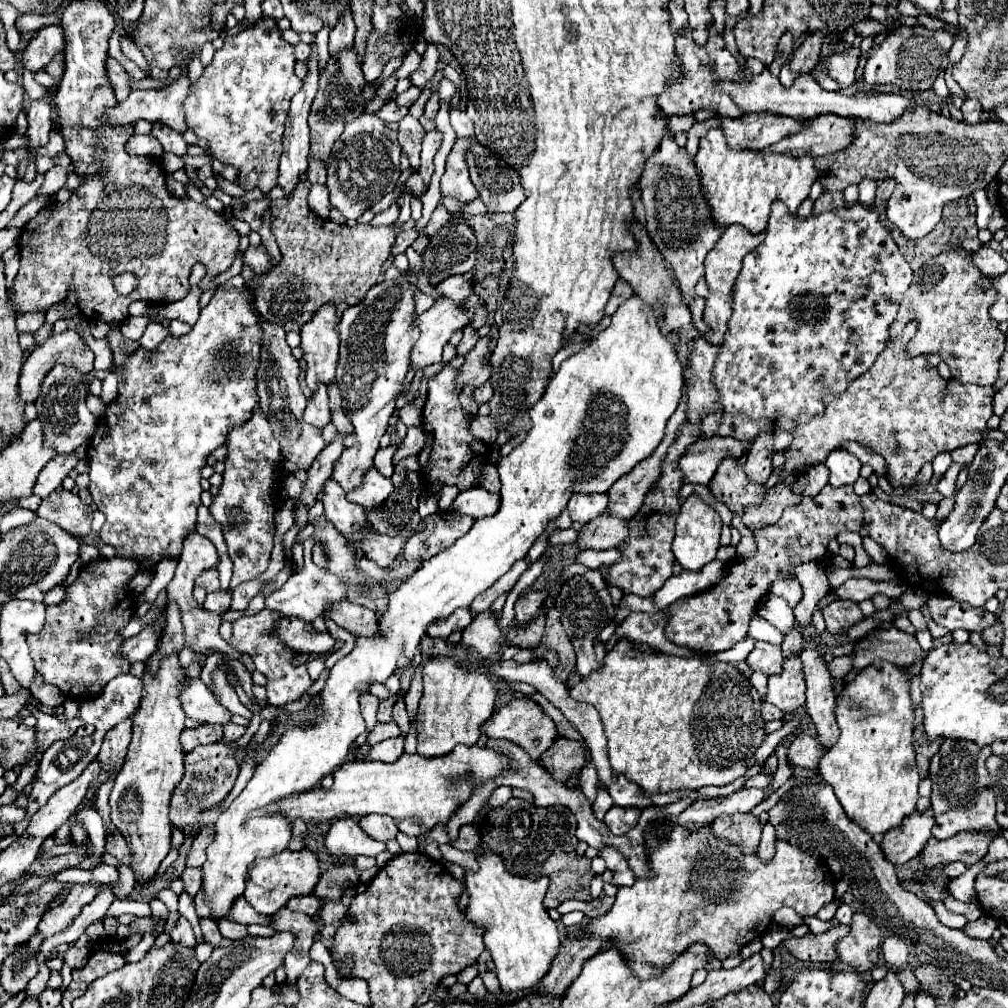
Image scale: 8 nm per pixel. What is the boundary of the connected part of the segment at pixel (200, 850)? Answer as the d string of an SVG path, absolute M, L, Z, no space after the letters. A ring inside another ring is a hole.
M200 833L194 841L192 841L192 847L190 847L190 853L186 857L186 865L190 867L200 867L204 861L206 861L206 847L212 843L214 839L214 833Z

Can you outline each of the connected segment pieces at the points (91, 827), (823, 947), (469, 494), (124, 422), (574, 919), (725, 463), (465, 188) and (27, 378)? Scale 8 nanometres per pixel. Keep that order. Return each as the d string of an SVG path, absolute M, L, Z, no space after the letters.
M80 805L78 807L78 815L84 819L84 825L86 825L86 831L88 831L88 837L92 841L93 853L92 857L100 857L105 852L106 844L106 829L102 825L102 817L98 815L98 811L92 807L86 807L86 805Z
M836 925L834 929L822 933L822 935L814 935L808 933L806 937L792 937L786 939L782 945L796 957L802 961L810 961L810 963L832 963L836 961L838 953L836 953L836 943L838 939L846 937L850 931L848 925Z
M482 487L462 491L452 503L452 509L456 513L464 513L464 515L470 515L474 519L494 515L498 511L498 507L500 507L500 495L490 493L490 491L482 489Z
M228 281L222 283L214 297L210 299L210 303L200 311L200 317L196 321L196 325L192 327L190 333L182 335L182 337L166 337L156 349L152 351L144 351L142 347L132 353L126 363L124 363L124 371L126 377L122 379L120 375L120 367L114 369L114 373L118 375L118 397L114 403L108 405L106 415L104 415L104 423L98 423L98 429L90 441L90 449L88 449L88 461L90 461L90 495L94 499L94 503L98 505L98 509L106 515L106 523L100 529L100 539L108 545L112 545L116 549L118 557L128 557L138 561L142 567L146 567L150 561L158 563L164 557L178 557L182 551L182 541L184 537L194 531L196 527L196 509L200 507L200 469L206 465L206 457L220 445L226 443L226 435L228 435L228 425L240 425L244 423L250 415L254 405L258 403L258 395L256 395L256 369L258 369L258 355L260 355L260 345L262 345L262 329L260 329L260 319L254 311L254 291L248 285L242 287L232 287Z
M572 911L572 913L566 913L562 915L557 923L564 925L564 927L576 927L584 921L584 915L580 911Z
M726 455L726 459L722 459L710 485L716 499L724 501L730 511L736 511L740 515L744 513L746 505L762 503L766 493L766 487L762 483L754 483L748 479L744 465L740 465L740 461L732 455Z
M474 137L456 139L456 143L448 155L448 161L446 161L446 171L440 181L442 195L454 197L462 203L470 203L478 197L476 187L472 185L472 181L468 177L468 163L466 163L466 155L472 145L474 145Z
M74 329L52 333L46 339L46 343L34 347L34 351L24 361L22 375L20 375L20 397L24 403L36 401L40 393L42 377L56 363L74 365L82 373L90 373L94 365L94 353Z

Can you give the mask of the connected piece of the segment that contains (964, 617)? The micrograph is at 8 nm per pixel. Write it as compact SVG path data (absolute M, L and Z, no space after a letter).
M930 595L928 597L928 613L932 621L940 627L946 627L950 633L956 629L966 631L982 631L994 625L996 617L986 609L974 609L966 603L954 603L944 595Z

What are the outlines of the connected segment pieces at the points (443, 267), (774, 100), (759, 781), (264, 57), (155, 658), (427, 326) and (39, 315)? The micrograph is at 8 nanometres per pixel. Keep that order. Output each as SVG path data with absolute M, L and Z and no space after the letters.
M458 211L456 217L458 219L450 219L436 235L430 237L428 247L420 255L422 261L424 261L420 273L426 279L430 279L430 277L446 279L446 277L452 277L456 273L468 273L474 267L474 261L476 261L476 235L470 229L470 225L464 221L466 215L462 211Z
M764 69L760 75L754 75L752 79L744 79L742 83L722 83L722 89L734 99L734 103L744 111L774 111L788 117L814 117L824 113L834 113L840 117L860 117L874 123L894 123L894 119L902 119L902 111L912 109L914 101L896 93L870 93L870 95L842 95L838 91L824 91L810 75L798 77L790 89L784 89L778 83L778 77L774 77L768 69Z
M764 769L758 773L758 775L754 775L754 777L750 777L750 779L746 779L746 787L768 787L768 783L772 783L772 779L774 779L774 773L764 773Z
M258 19L256 27L250 27L236 37L226 37L224 47L214 53L212 63L194 83L194 89L184 103L188 127L198 139L208 141L214 159L238 169L236 185L244 191L260 189L262 193L268 193L278 185L278 161L282 155L282 133L286 129L290 99L302 87L302 79L294 73L294 63L294 49L280 37L274 19Z
M174 599L166 601L164 607L166 613L166 627L164 627L164 635L160 639L158 651L154 655L150 655L150 659L146 661L146 671L154 677L158 673L160 661L166 655L178 653L184 647L184 631L182 631L182 617L180 617L180 607L178 603L174 603Z
M440 295L426 313L418 315L420 339L412 347L414 371L442 361L442 349L450 335L458 329L464 329L472 319L464 305L466 301L454 301L446 295Z
M34 311L34 313L24 313L20 317L16 317L16 327L18 333L34 333L36 329L40 329L44 323L44 313L42 311Z

